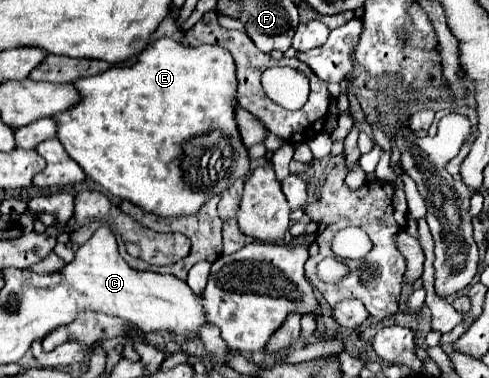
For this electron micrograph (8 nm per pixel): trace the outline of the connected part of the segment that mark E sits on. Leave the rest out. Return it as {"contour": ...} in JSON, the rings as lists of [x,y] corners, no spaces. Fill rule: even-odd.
{"contour":[[[156,39],[148,43],[148,47],[138,55],[138,61],[130,67],[110,67],[108,71],[100,75],[92,75],[88,79],[76,79],[72,81],[76,91],[80,93],[80,101],[70,107],[68,111],[52,117],[58,125],[56,137],[64,145],[66,153],[82,167],[86,177],[90,177],[94,183],[98,183],[104,191],[118,199],[128,199],[136,203],[138,207],[144,207],[150,213],[162,215],[162,217],[180,217],[180,215],[192,215],[196,213],[212,195],[222,195],[224,189],[228,189],[238,177],[248,177],[248,165],[250,157],[246,147],[242,145],[236,121],[234,121],[234,105],[236,105],[236,69],[232,55],[214,45],[200,45],[200,47],[188,47],[184,43],[178,43],[174,39]]]}

